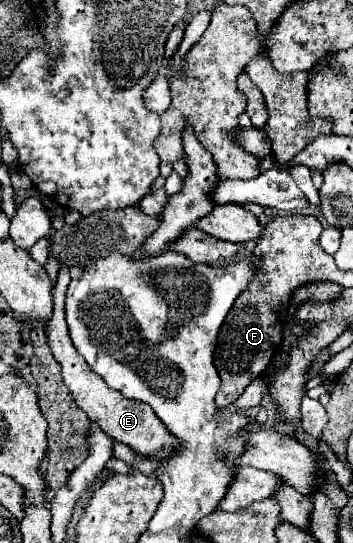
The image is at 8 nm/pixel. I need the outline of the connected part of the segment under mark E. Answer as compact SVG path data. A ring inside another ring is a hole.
M60 267L60 275L58 275L58 283L54 287L54 317L46 323L46 333L48 333L48 345L52 349L52 355L56 357L56 361L62 367L62 379L66 383L66 387L72 391L78 407L98 425L104 429L104 433L108 437L112 437L118 443L128 445L132 451L140 453L142 457L152 457L158 451L166 449L168 455L178 453L178 441L172 437L172 433L162 425L162 421L158 419L156 413L152 413L152 407L140 401L132 401L122 397L118 391L110 389L106 385L106 381L102 381L92 369L90 365L86 365L86 361L82 361L82 357L78 355L78 351L74 349L70 337L68 337L68 325L62 319L62 293L66 291L70 281L70 275L66 269Z

